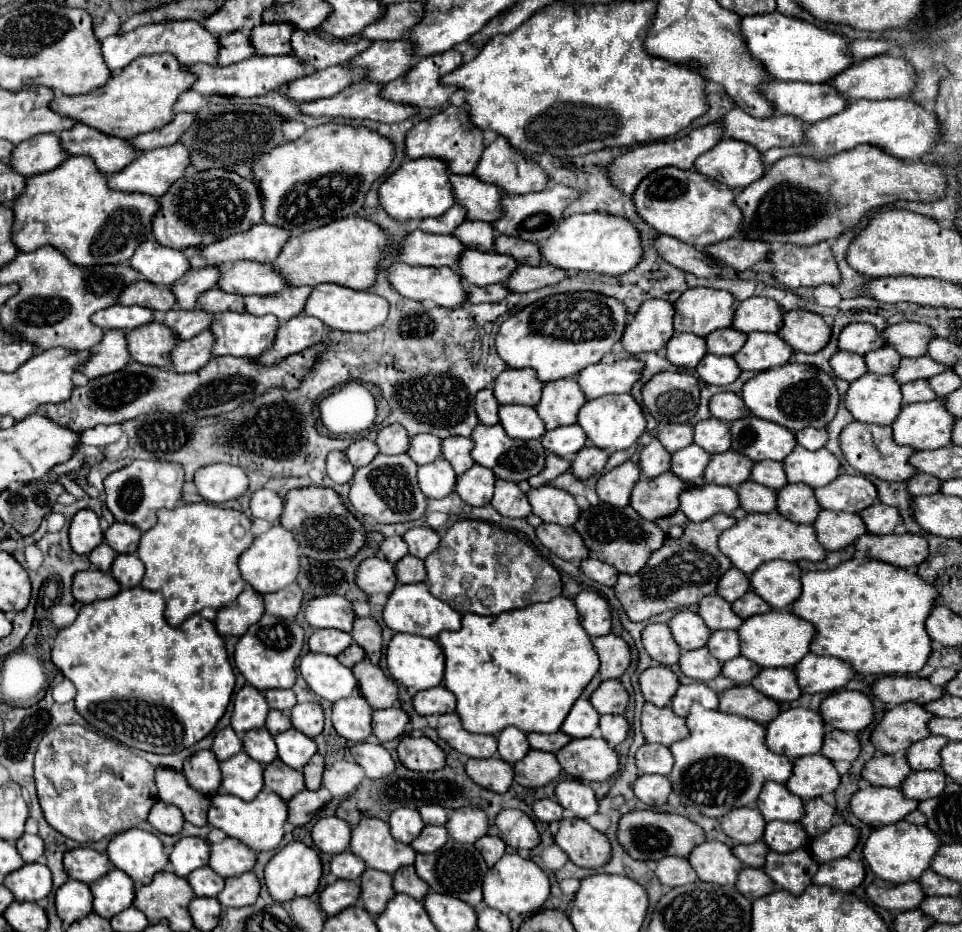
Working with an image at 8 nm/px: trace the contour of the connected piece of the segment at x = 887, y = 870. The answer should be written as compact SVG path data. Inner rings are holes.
M900 820L896 824L888 824L872 830L870 838L864 844L864 858L868 860L872 872L878 878L894 884L902 884L902 882L918 880L920 874L930 868L932 858L940 846L942 846L940 838L928 826L916 826L916 824L908 824L906 820Z

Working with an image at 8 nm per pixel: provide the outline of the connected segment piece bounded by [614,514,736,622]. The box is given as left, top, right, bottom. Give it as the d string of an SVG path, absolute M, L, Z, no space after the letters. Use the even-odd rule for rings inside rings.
M716 514L698 524L690 522L682 538L666 538L664 546L650 556L648 564L638 574L620 574L614 590L630 620L642 622L666 610L698 604L704 596L714 594L720 576L724 576L724 572L732 566L728 556L724 556L718 548L718 536L734 524L736 518L726 514Z

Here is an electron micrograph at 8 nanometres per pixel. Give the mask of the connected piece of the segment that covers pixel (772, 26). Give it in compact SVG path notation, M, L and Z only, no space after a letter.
M780 12L740 18L740 34L744 38L748 54L758 60L774 80L810 84L828 82L832 76L840 74L854 62L848 54L848 46L852 44L852 40L816 28L814 24L808 24L804 20L784 16Z

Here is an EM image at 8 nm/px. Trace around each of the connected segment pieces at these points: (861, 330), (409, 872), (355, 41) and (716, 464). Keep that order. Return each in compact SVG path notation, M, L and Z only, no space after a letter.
M848 324L838 340L840 350L848 350L854 354L868 354L872 350L878 350L884 346L884 340L880 332L872 324Z
M406 866L406 868L400 868L396 874L394 874L394 890L396 892L404 892L416 900L424 900L424 896L428 894L428 884L424 880L420 880L414 872L414 866Z
M298 30L290 38L292 54L298 60L304 60L304 64L308 64L314 70L324 70L336 64L348 64L348 60L364 52L368 44L370 40L362 36L350 36L340 40L334 36L320 34L318 30L312 30L312 32Z
M724 452L724 454L714 454L706 472L704 472L704 480L708 484L726 485L736 488L742 482L746 482L750 478L752 472L752 460L748 460L748 456L738 454L738 452Z

